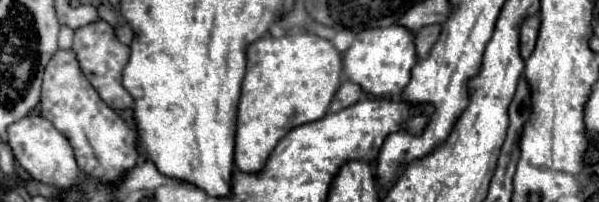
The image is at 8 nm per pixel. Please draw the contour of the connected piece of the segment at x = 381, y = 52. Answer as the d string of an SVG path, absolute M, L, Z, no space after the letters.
M402 25L360 31L352 47L344 53L344 73L348 75L348 79L358 83L374 97L388 99L396 99L402 95L404 87L410 83L410 71L416 63L418 55L414 51L414 33Z

